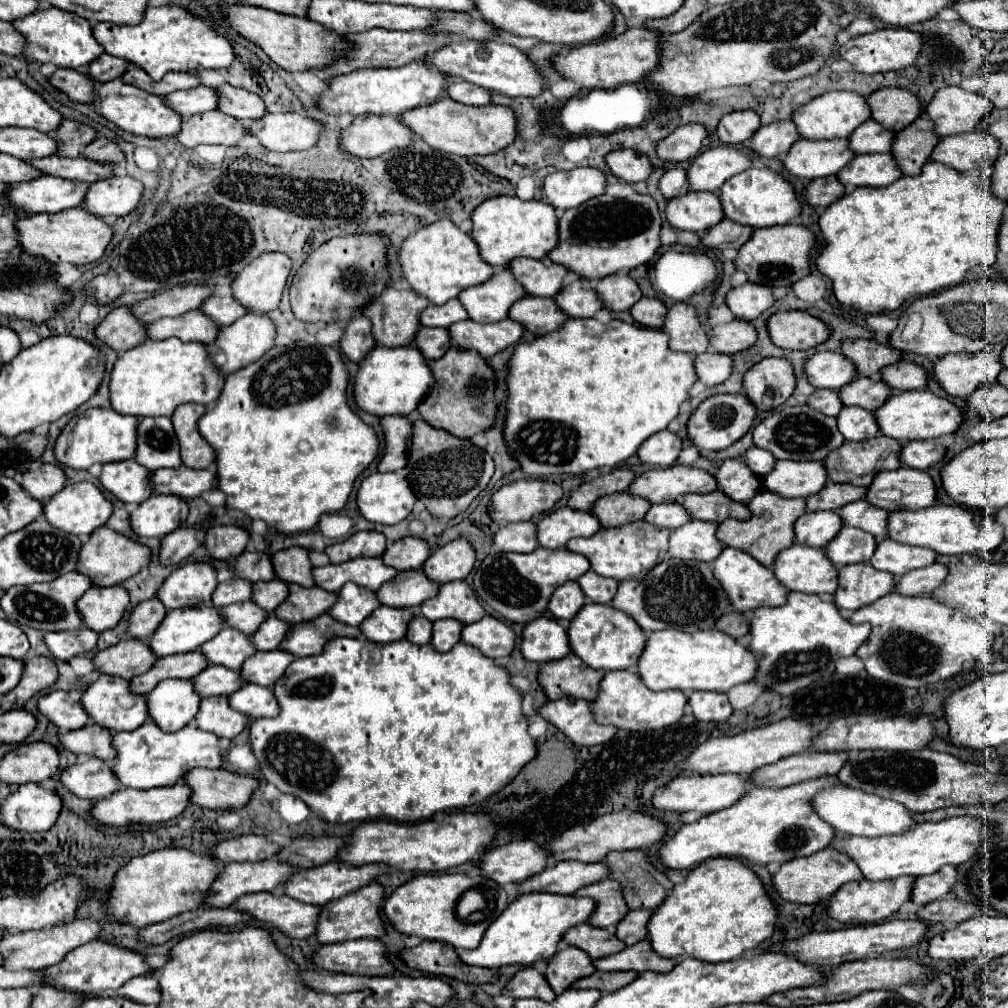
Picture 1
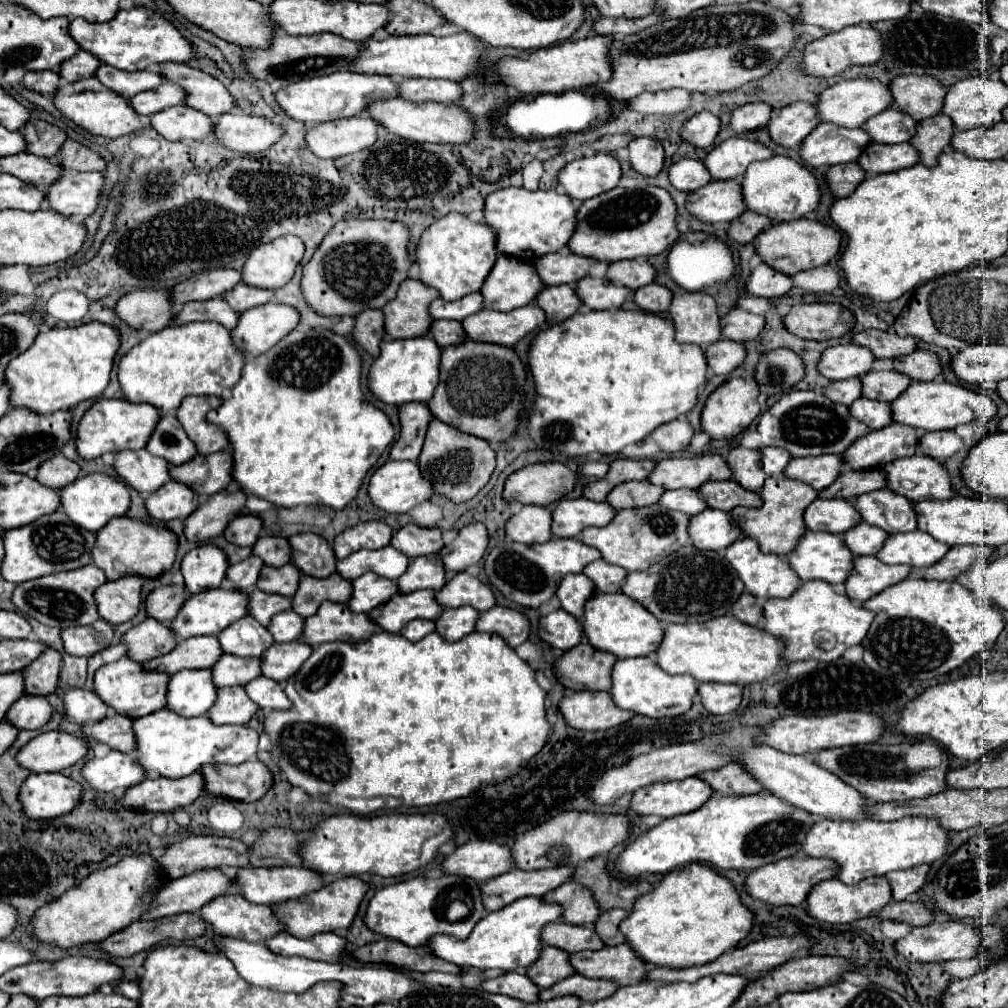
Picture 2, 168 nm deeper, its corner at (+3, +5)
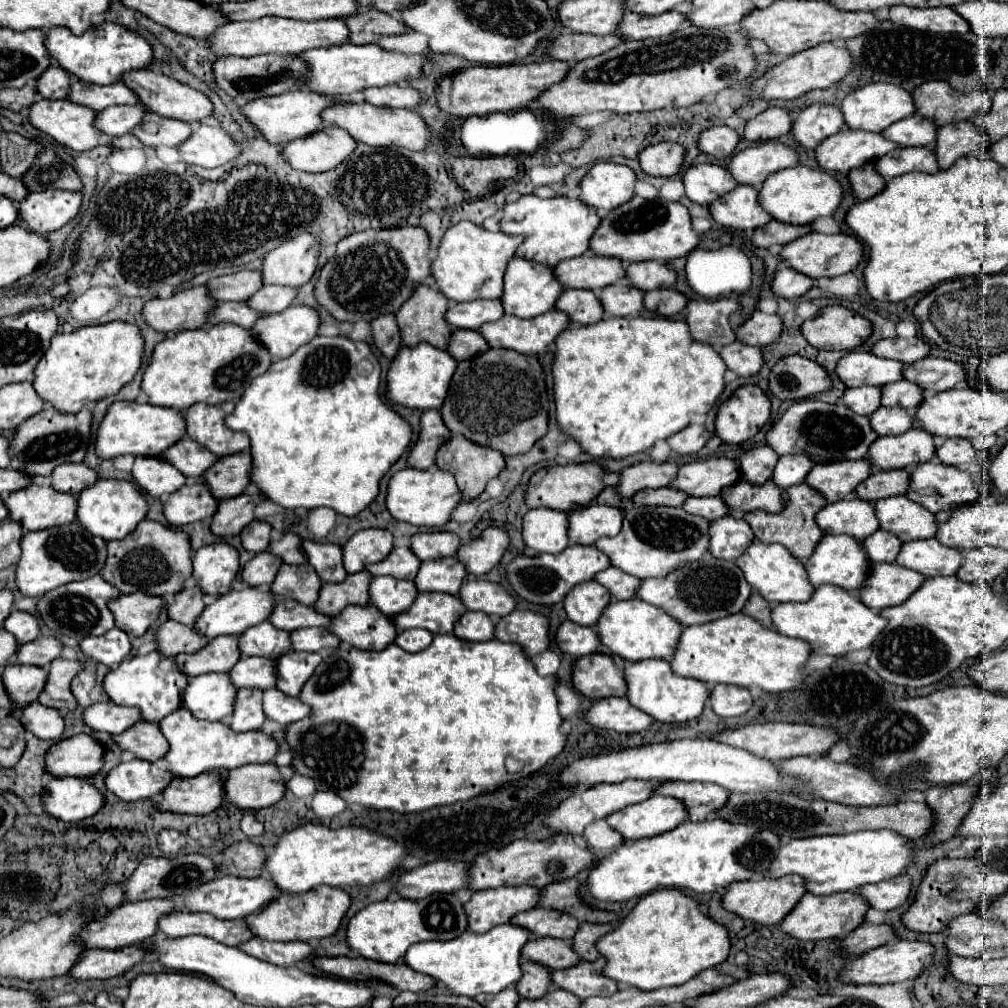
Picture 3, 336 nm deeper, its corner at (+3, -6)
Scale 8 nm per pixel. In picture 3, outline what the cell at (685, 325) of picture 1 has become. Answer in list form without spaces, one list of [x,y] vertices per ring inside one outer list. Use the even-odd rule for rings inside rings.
[[[735,296],[719,300],[693,300],[687,304],[687,324],[695,340],[707,342],[713,348],[735,342],[735,332],[729,324],[729,314],[739,308]]]

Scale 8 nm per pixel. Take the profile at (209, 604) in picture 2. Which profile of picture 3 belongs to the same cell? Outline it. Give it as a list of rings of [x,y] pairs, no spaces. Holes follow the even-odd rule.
[[[245,586],[241,590],[231,590],[231,592],[223,594],[217,602],[209,604],[201,612],[199,620],[195,622],[195,628],[201,634],[205,634],[207,638],[215,638],[215,636],[221,636],[221,634],[237,636],[237,634],[245,632],[247,628],[267,620],[273,612],[273,604],[275,604],[275,594],[271,590],[261,590],[261,588],[253,588],[253,586]]]

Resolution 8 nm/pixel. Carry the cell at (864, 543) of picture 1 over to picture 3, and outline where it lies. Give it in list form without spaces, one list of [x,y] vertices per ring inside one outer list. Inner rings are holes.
[[[877,530],[869,538],[863,540],[863,546],[867,548],[869,560],[871,562],[895,562],[899,550],[901,550],[901,540],[885,530]]]

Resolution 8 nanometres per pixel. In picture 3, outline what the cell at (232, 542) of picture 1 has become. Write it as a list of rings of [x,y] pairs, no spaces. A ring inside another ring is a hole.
[[[253,520],[249,526],[243,528],[241,540],[243,540],[245,550],[249,552],[257,554],[261,550],[267,550],[269,540],[271,540],[271,524],[263,520]]]

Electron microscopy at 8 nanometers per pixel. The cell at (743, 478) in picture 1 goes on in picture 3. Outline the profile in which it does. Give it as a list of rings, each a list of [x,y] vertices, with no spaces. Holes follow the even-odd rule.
[[[755,446],[749,452],[743,454],[739,460],[743,478],[751,484],[765,484],[773,476],[773,468],[777,464],[779,456],[773,452],[773,448],[767,446]]]

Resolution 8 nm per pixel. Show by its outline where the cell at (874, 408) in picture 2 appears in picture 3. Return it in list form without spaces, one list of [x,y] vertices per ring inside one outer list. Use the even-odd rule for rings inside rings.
[[[899,406],[893,408],[877,408],[877,412],[871,414],[871,428],[879,434],[879,436],[895,436],[895,434],[903,434],[909,428],[913,428],[913,414],[909,414],[909,410],[901,410]]]

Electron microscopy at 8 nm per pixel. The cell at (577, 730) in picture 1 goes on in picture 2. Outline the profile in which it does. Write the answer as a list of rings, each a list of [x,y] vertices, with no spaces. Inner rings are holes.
[[[607,691],[565,693],[559,701],[559,711],[565,717],[565,723],[579,731],[605,731],[633,717],[631,711],[615,707]]]

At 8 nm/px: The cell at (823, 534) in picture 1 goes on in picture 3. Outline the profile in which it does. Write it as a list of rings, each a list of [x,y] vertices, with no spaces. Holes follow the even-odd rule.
[[[853,496],[851,500],[841,500],[827,504],[817,514],[817,524],[829,534],[851,534],[857,540],[865,540],[875,530],[879,530],[879,520],[871,502]]]

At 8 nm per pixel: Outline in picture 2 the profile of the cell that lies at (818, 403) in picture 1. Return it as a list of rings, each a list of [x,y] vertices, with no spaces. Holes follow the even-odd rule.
[[[845,379],[845,381],[831,381],[823,389],[823,395],[831,401],[839,401],[841,405],[851,405],[855,399],[861,397],[861,381],[859,379]]]

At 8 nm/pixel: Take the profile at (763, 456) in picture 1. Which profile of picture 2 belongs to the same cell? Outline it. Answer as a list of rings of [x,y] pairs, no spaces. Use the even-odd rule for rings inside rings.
[[[761,447],[761,461],[763,461],[763,471],[767,475],[781,475],[785,465],[789,463],[791,455],[785,449],[777,447]]]

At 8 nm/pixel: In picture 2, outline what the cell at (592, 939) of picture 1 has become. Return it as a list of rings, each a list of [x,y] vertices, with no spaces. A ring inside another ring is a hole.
[[[565,921],[545,925],[541,939],[545,945],[565,949],[567,953],[577,953],[585,949],[599,951],[601,947],[605,947],[605,943],[601,941],[601,937],[597,937],[597,931],[593,927],[575,927]]]

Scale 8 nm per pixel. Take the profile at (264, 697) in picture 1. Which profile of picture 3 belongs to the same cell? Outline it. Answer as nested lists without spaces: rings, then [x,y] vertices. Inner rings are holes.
[[[269,688],[263,692],[263,710],[267,714],[267,718],[279,722],[281,726],[285,726],[285,722],[297,722],[305,716],[309,716],[311,708],[307,704],[303,704],[299,698],[291,698],[283,692],[279,692],[277,688]]]

